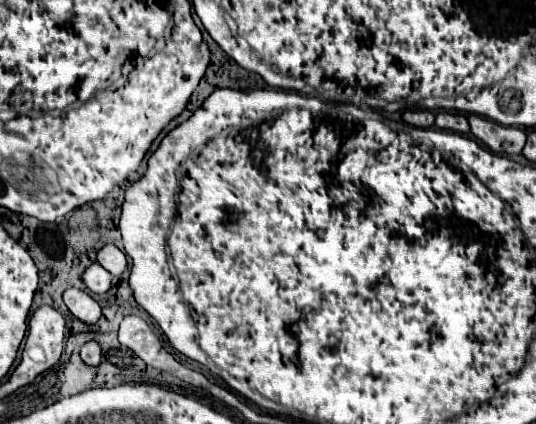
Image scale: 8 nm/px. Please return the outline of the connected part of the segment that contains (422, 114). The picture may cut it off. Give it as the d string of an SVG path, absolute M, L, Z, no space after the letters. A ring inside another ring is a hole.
M404 111L402 119L414 127L434 127L434 113L432 111Z

